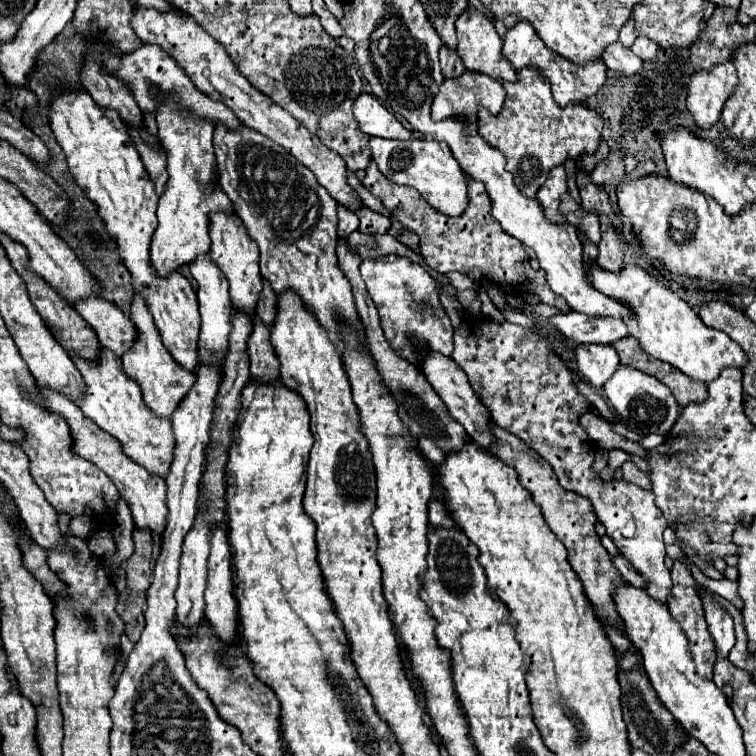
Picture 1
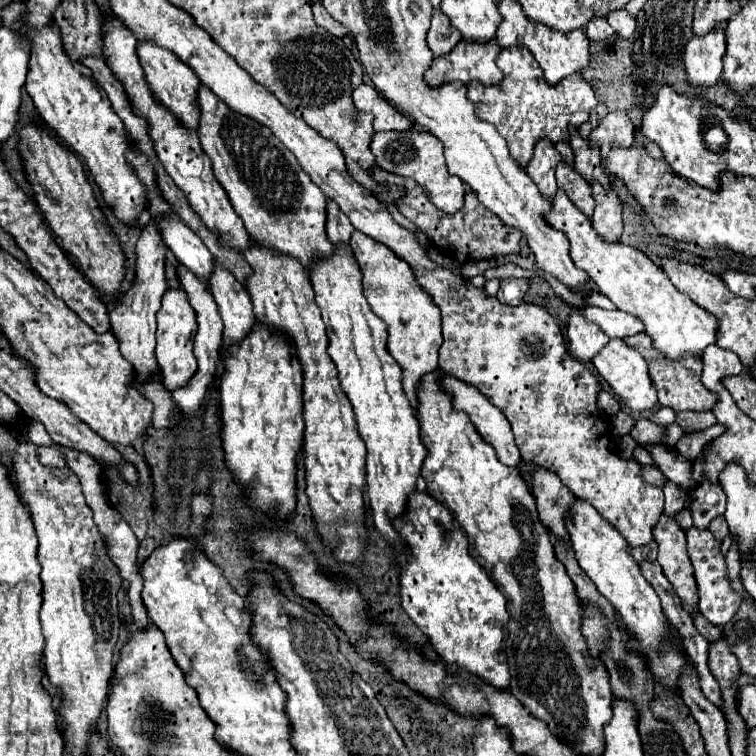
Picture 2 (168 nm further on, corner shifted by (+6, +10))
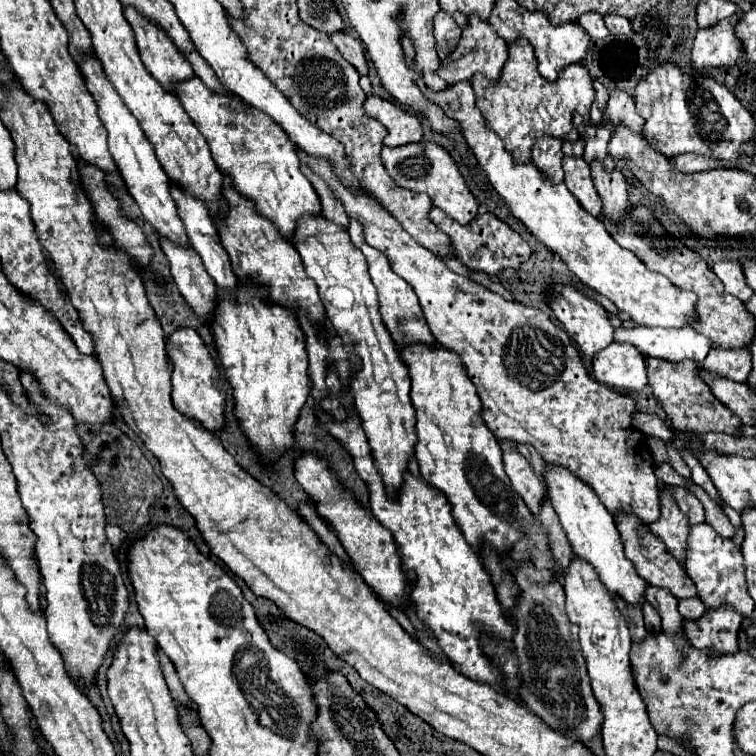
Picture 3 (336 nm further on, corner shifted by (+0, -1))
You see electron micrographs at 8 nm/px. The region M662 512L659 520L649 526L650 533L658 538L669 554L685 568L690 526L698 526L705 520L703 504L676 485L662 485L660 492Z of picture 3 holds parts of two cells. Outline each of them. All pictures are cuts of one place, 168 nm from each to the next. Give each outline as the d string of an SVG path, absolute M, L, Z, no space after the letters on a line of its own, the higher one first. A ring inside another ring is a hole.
M662 485L662 489L671 494L672 498L675 498L679 510L688 517L690 526L698 526L704 522L703 504L692 493L686 492L686 488L676 485Z
M661 489L660 500L662 512L659 520L649 526L650 533L662 541L668 553L674 555L677 562L685 568L690 533L688 517L679 510L675 498L664 489Z

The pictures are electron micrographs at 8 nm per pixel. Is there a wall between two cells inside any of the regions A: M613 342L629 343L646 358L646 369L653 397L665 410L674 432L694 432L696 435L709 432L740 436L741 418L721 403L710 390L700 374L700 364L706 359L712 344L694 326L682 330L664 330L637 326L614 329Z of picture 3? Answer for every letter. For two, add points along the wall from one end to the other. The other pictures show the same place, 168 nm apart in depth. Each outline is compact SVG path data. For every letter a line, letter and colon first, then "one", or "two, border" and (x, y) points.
A: two, border (645, 357), (647, 355), (656, 356), (671, 361), (691, 358), (699, 364)

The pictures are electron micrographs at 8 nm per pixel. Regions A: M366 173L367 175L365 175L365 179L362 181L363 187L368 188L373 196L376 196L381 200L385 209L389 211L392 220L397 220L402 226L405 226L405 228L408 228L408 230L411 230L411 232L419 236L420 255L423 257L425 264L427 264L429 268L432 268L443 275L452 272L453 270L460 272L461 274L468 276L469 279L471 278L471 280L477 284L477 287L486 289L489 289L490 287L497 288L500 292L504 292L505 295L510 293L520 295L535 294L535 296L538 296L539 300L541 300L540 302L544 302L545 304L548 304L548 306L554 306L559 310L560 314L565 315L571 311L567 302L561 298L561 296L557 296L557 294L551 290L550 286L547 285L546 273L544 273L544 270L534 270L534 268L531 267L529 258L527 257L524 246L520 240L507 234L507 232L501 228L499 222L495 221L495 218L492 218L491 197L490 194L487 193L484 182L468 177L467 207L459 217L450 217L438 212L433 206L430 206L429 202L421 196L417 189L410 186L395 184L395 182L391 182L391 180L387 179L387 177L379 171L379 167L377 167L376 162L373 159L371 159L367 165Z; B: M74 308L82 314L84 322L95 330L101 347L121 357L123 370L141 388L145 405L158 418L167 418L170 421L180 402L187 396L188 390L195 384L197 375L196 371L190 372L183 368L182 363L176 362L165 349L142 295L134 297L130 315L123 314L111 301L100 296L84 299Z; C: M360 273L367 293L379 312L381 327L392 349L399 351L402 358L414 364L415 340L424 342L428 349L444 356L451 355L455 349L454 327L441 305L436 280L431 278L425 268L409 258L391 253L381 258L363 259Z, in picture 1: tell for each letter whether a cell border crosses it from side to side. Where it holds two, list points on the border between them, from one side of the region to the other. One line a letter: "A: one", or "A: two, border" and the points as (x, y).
A: one
B: two, border (130, 315), (129, 319), (134, 324), (137, 334), (134, 343), (121, 357)
C: one

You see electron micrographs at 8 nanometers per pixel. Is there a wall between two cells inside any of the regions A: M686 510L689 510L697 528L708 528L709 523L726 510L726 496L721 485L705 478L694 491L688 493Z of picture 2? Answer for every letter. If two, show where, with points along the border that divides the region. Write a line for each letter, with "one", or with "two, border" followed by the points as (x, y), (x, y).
A: one

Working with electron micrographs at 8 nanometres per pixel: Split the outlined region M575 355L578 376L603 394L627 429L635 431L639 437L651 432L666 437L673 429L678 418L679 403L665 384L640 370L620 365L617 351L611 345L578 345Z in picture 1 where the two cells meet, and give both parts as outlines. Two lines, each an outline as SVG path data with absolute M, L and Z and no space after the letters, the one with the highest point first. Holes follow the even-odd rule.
M578 345L575 355L578 376L600 392L620 366L617 351L611 345Z
M620 365L613 377L605 382L601 393L610 407L615 409L622 425L635 431L639 437L647 436L651 432L666 437L678 418L679 403L673 397L671 390L654 376L644 374L635 368Z

